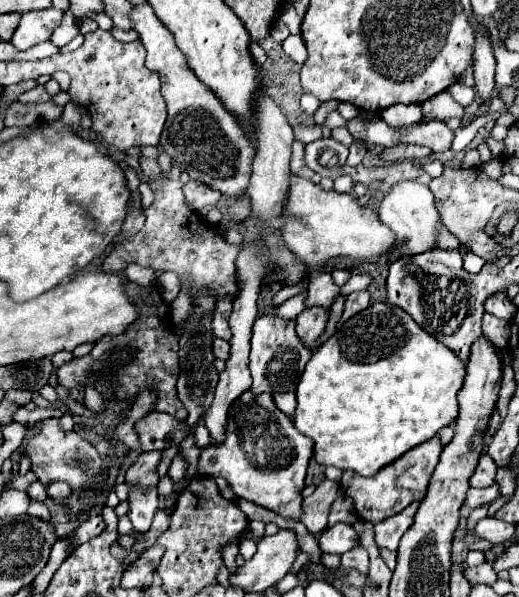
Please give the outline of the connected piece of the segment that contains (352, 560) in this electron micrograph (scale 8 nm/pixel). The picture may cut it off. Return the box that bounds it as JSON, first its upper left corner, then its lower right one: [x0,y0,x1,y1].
[341,545,369,573]

